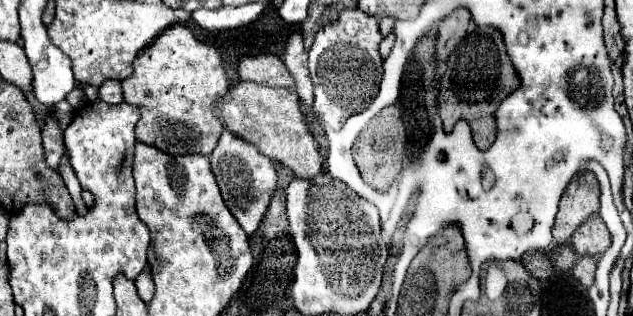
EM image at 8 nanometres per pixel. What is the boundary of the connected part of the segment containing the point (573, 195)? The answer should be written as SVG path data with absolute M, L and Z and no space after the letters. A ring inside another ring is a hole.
M579 173L567 185L557 221L553 227L555 243L567 243L575 229L599 209L599 183L593 173Z

